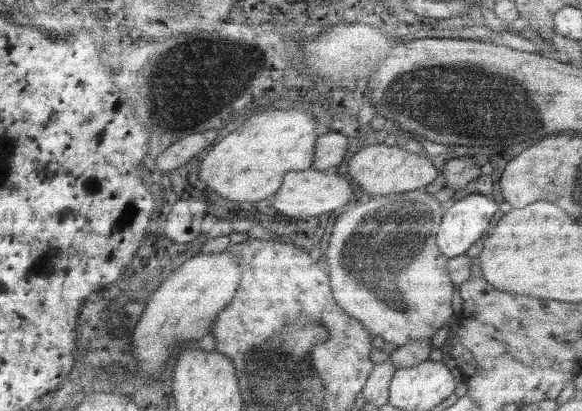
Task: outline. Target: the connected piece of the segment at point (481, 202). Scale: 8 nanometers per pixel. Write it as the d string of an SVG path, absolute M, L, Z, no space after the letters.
M469 194L454 203L441 216L435 234L435 246L446 258L473 252L473 244L482 238L498 204L486 196Z

